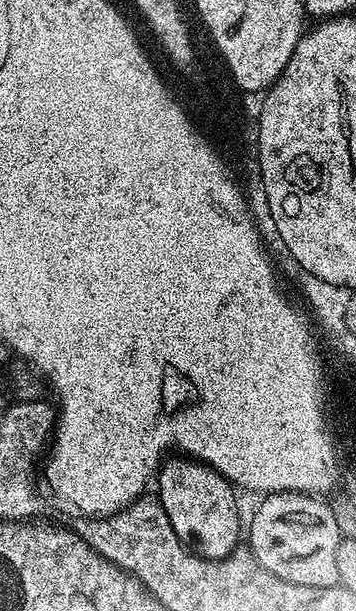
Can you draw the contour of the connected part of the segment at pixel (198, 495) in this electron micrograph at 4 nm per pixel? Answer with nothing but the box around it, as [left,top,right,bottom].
[157,457,241,559]

